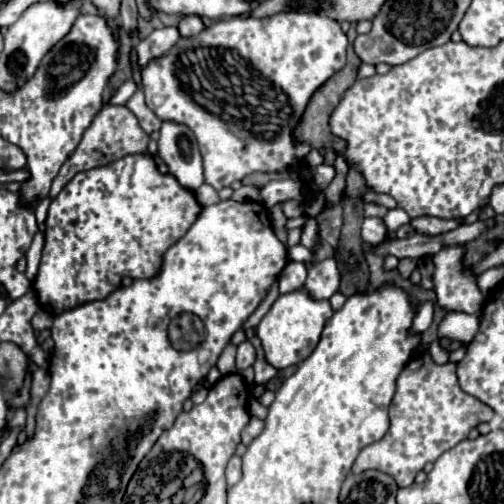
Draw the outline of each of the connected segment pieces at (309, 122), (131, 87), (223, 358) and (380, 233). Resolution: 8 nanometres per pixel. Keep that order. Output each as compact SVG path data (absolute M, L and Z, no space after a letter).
M352 46L348 50L348 62L346 66L336 72L326 84L312 94L312 100L308 102L308 108L304 110L304 116L300 118L300 124L296 126L296 132L292 132L292 138L296 142L308 144L310 148L332 148L332 142L336 140L330 132L328 118L336 104L340 102L340 96L354 84L356 70L360 66L360 58L354 54Z
M128 80L128 82L124 82L118 90L116 90L116 94L110 98L110 104L124 104L134 92L138 90L138 86L136 86L136 82L134 80Z
M228 344L226 348L224 348L224 352L220 354L220 358L218 358L218 370L226 376L226 374L232 374L236 368L234 368L234 356L236 356L236 346L234 344Z
M366 218L362 224L362 238L368 244L380 244L388 236L388 228L382 218Z

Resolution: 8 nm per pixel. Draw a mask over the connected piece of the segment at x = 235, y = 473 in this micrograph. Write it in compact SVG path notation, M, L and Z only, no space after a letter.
M232 456L228 466L226 466L226 480L228 480L228 486L234 486L242 476L242 460L240 456Z

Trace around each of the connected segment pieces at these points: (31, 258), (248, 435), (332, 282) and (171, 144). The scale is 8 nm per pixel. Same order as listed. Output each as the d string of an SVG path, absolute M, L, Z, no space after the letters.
M36 232L30 248L26 250L26 278L28 280L34 280L36 272L38 272L38 266L40 266L40 258L42 258L42 248L44 248L44 234L42 232Z
M254 416L254 418L250 420L250 424L242 430L242 444L248 446L248 444L250 444L250 442L252 442L260 432L262 432L262 428L264 428L264 422L262 422L260 418Z
M328 258L324 262L312 264L308 270L308 278L304 282L304 290L312 300L328 300L340 284L340 272L334 258Z
M162 122L158 138L158 154L168 164L172 176L188 190L198 190L204 184L202 158L194 132L186 124Z

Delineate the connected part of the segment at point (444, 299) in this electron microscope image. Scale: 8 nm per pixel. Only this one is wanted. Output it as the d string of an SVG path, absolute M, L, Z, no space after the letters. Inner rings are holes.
M450 246L440 250L438 254L434 254L434 290L436 290L436 304L442 306L446 312L450 310L460 310L466 314L476 314L482 308L482 292L476 286L476 276L472 276L470 272L462 270L462 256L464 256L464 248L462 246Z

